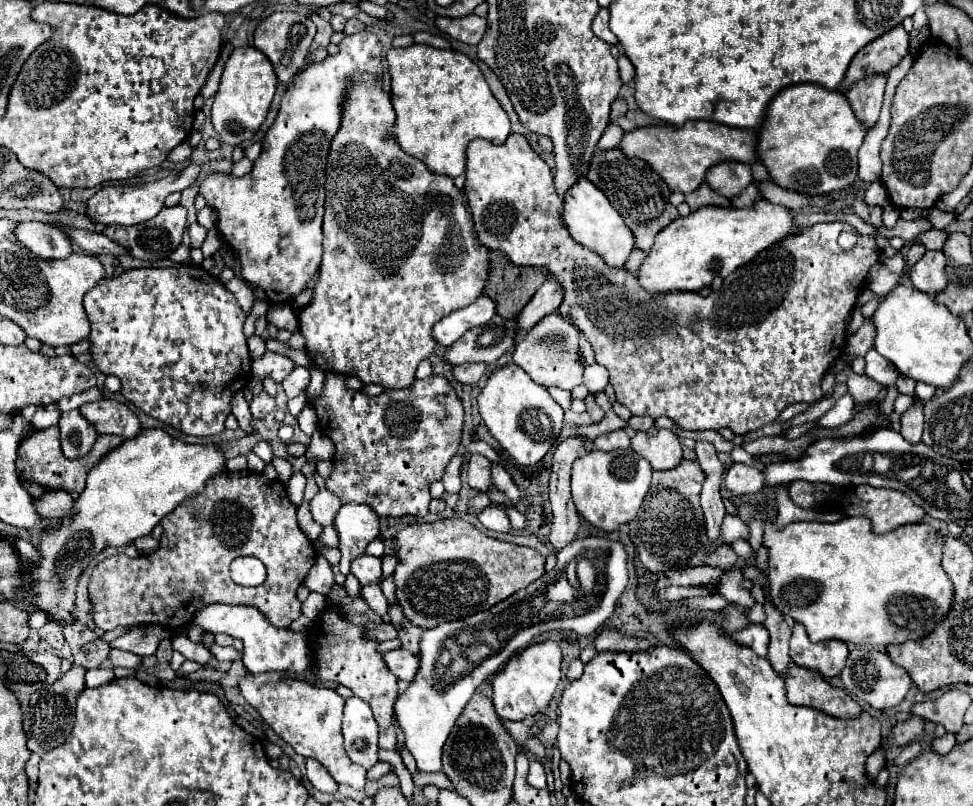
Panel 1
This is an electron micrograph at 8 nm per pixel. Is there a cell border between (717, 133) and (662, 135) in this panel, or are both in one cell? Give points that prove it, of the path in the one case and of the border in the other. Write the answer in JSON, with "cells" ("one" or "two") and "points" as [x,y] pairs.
{"cells":"one","points":[[690,132]]}

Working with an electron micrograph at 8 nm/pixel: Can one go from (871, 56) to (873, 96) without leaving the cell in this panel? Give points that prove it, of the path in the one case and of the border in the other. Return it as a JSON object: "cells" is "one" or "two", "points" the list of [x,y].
{"cells":"two","points":[[845,95],[846,91],[849,91],[850,87],[853,86],[854,83],[859,82],[859,80],[865,78],[866,75],[887,75]]}

